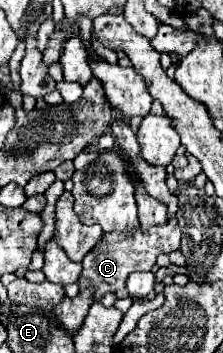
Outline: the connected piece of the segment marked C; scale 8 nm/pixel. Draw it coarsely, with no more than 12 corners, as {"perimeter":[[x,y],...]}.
{"perimeter":[[176,218],[166,226],[106,232],[78,280],[106,292],[132,272],[150,272],[158,254],[180,248]]}

